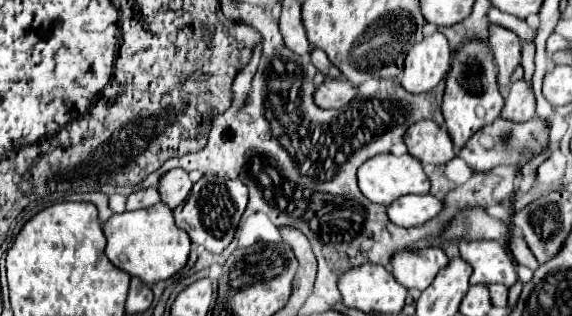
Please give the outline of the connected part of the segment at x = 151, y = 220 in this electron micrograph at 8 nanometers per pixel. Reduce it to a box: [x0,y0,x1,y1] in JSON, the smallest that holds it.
[103,203,191,285]

